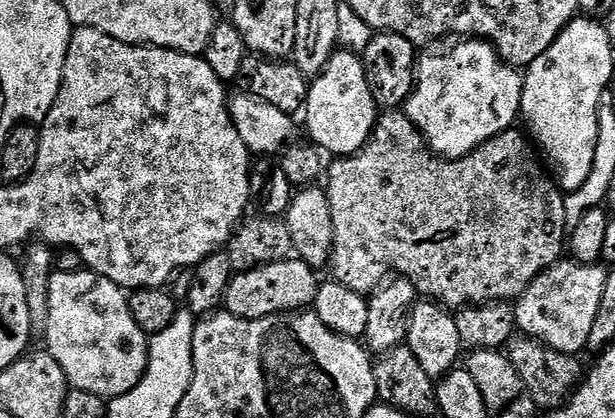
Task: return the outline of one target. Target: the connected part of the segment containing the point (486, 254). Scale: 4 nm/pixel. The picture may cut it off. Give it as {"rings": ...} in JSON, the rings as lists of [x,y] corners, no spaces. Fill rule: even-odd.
{"rings":[[[405,111],[383,112],[379,116],[378,122],[374,124],[374,130],[366,146],[350,157],[331,160],[332,163],[330,165],[329,162],[328,172],[324,177],[328,203],[332,203],[334,246],[330,252],[329,268],[334,269],[333,280],[339,281],[344,287],[352,287],[352,291],[369,295],[391,275],[406,277],[418,288],[419,294],[423,298],[436,301],[439,305],[445,305],[454,311],[467,305],[487,305],[490,301],[513,302],[521,297],[523,291],[532,283],[532,279],[536,279],[536,275],[540,275],[543,269],[552,267],[558,261],[563,260],[564,250],[568,245],[568,230],[566,227],[566,197],[559,189],[557,180],[551,176],[547,166],[540,160],[531,138],[525,132],[517,133],[516,130],[517,128],[514,127],[508,128],[500,135],[488,139],[488,143],[476,147],[476,151],[451,159],[439,157],[431,149],[425,137],[422,136],[422,132],[414,126],[412,119]]]}

